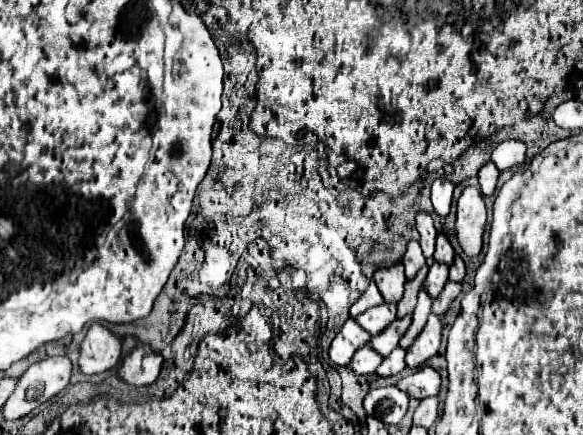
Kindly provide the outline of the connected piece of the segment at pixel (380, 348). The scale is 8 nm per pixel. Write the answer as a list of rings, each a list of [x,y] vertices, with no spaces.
[[[406,315],[406,317],[402,317],[402,319],[394,319],[382,333],[378,333],[378,335],[374,335],[374,337],[370,339],[370,347],[372,347],[374,351],[378,351],[380,355],[386,357],[392,349],[398,347],[398,341],[400,341],[400,337],[404,335],[404,331],[408,329],[410,321],[412,321],[410,315]]]

